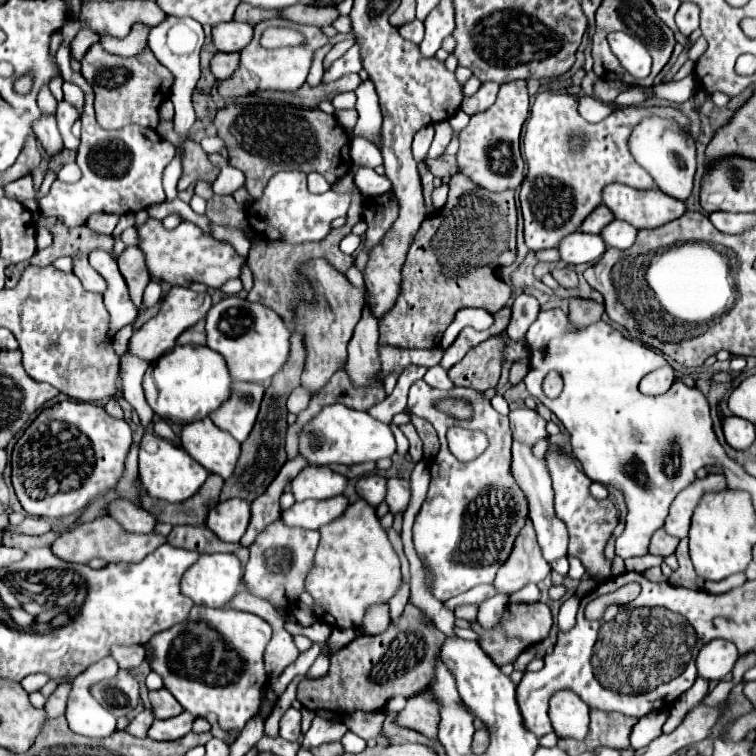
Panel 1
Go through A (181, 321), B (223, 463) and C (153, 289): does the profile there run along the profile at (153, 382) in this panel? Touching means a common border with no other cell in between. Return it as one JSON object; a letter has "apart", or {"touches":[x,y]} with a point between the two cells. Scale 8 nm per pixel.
{"A":{"touches":[162,354]},"B":{"touches":[195,420]},"C":"apart"}

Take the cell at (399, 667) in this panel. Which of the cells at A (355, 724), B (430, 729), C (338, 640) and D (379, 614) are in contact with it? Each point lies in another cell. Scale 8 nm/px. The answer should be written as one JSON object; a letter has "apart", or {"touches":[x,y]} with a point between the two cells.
{"A":{"touches":[361,710]},"B":{"touches":[420,690]},"C":{"touches":[348,642]},"D":{"touches":[375,633]}}

